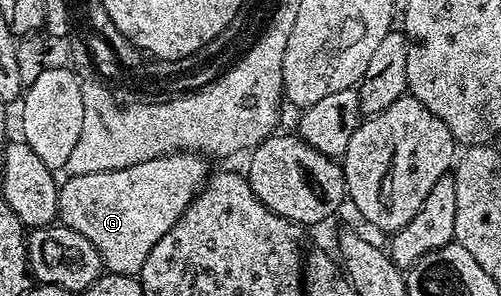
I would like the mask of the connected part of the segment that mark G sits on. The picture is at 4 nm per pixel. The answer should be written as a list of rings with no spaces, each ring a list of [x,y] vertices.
[[[180,151],[133,167],[67,177],[59,185],[58,220],[97,247],[106,272],[138,277],[149,251],[207,184],[209,168],[203,161],[194,151]]]

